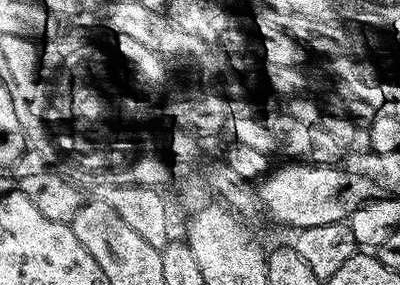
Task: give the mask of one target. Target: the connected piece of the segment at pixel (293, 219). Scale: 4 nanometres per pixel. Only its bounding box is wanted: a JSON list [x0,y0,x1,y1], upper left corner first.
[258,161,382,229]

